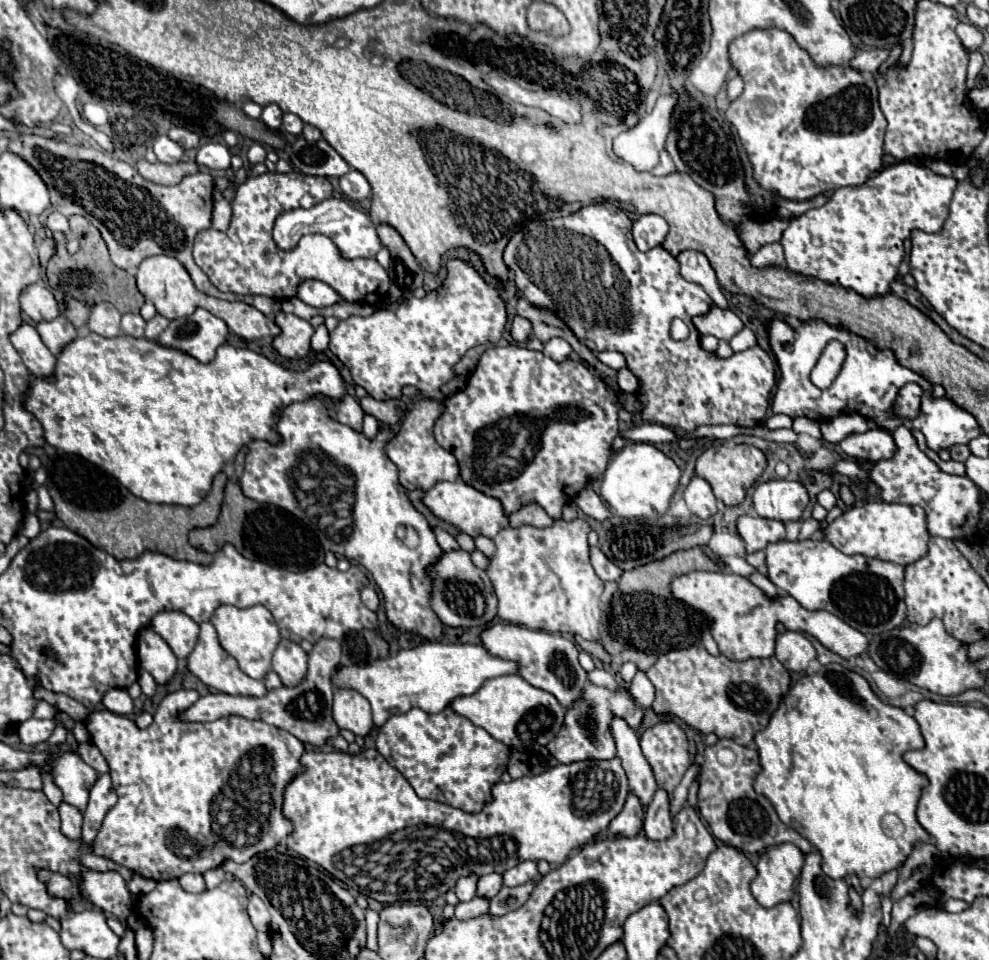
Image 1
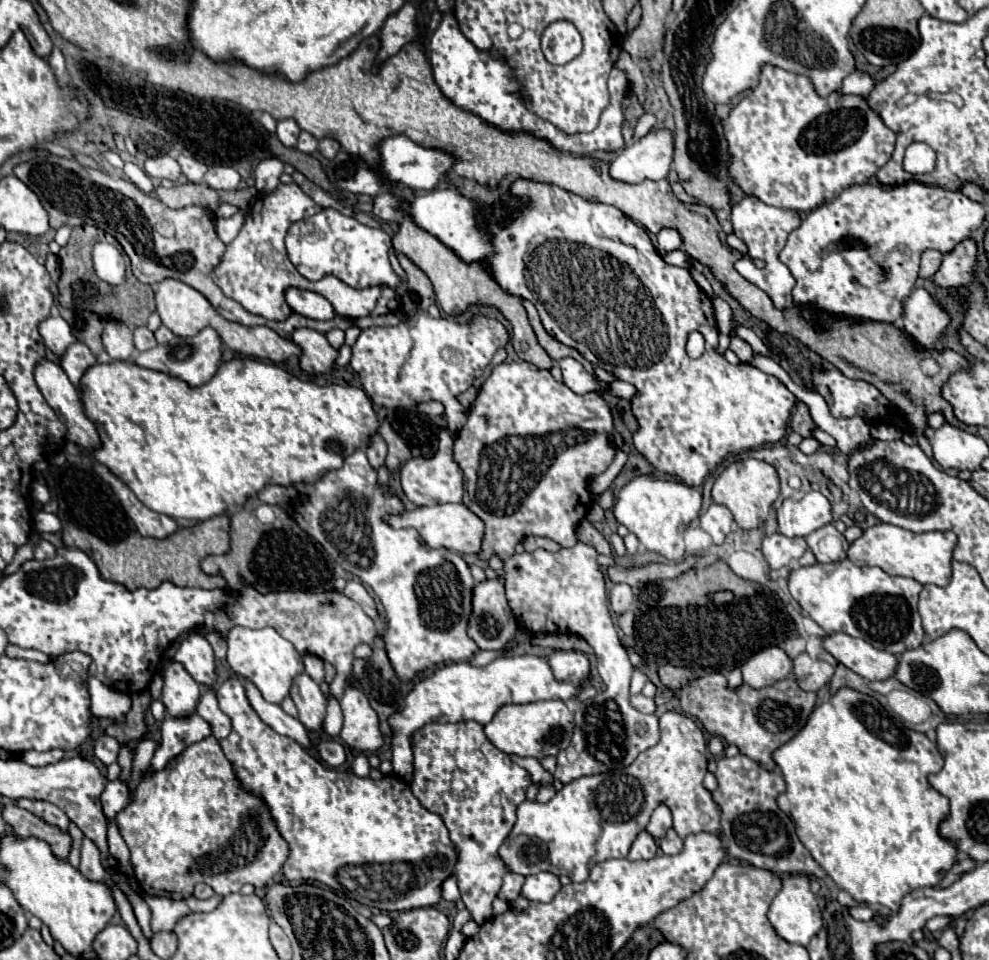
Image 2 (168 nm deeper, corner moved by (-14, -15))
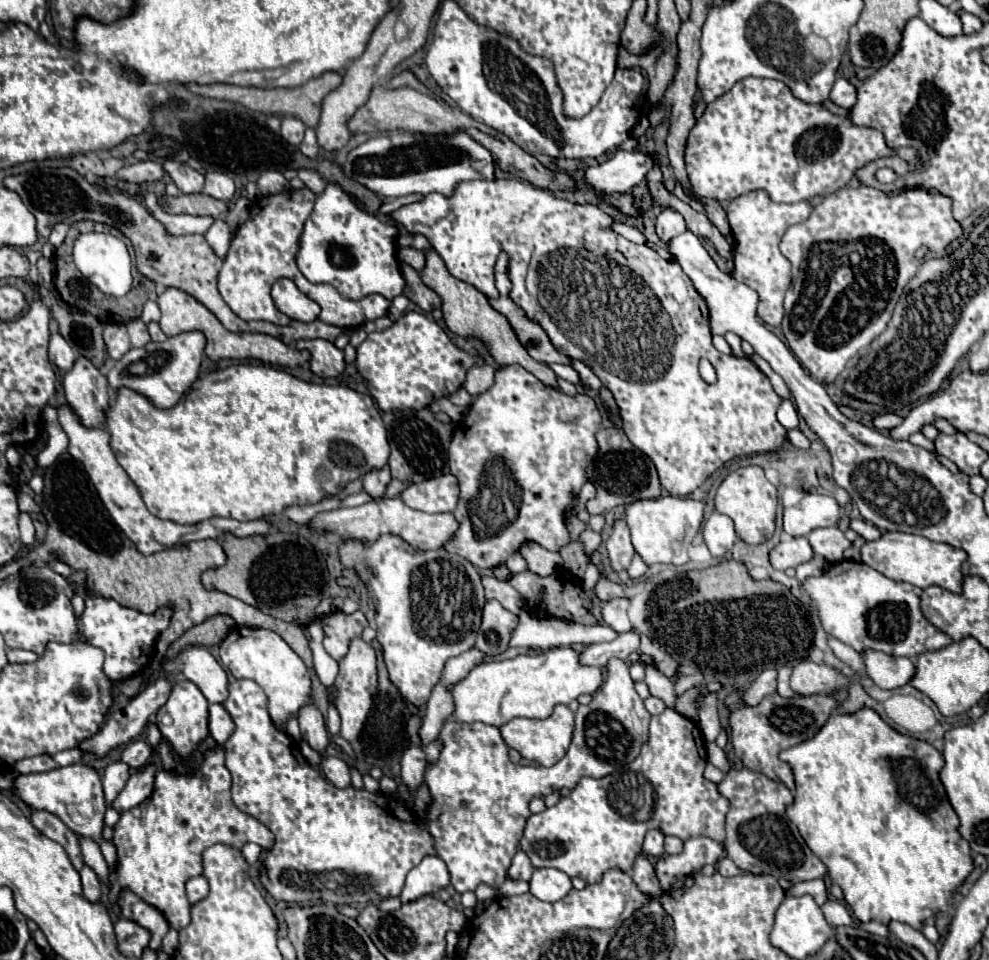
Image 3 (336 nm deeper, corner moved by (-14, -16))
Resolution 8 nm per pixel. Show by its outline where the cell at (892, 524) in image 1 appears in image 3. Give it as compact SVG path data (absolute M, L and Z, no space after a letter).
M884 532L878 540L866 542L860 550L862 562L870 568L882 572L884 576L900 582L914 584L918 588L928 586L942 586L952 592L960 592L962 586L962 562L966 560L966 552L954 548L950 544L932 542L924 536L904 534L904 532Z

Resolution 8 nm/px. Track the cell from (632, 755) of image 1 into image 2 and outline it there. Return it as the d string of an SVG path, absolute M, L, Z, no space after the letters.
M658 805L656 811L652 813L652 819L646 827L646 831L654 837L654 839L662 839L662 835L666 835L666 831L672 827L672 815L668 811L666 805Z

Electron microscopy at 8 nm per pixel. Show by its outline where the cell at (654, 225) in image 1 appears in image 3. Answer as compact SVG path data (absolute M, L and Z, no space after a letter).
M662 208L658 222L656 222L656 234L662 242L670 242L674 236L680 236L682 232L686 232L686 222L684 218L674 212L672 208Z

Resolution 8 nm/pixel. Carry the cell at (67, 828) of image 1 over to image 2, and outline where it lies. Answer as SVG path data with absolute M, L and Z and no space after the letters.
M84 837L82 841L82 857L78 871L90 881L104 881L104 877L108 877L108 873L100 863L100 851L88 837Z

